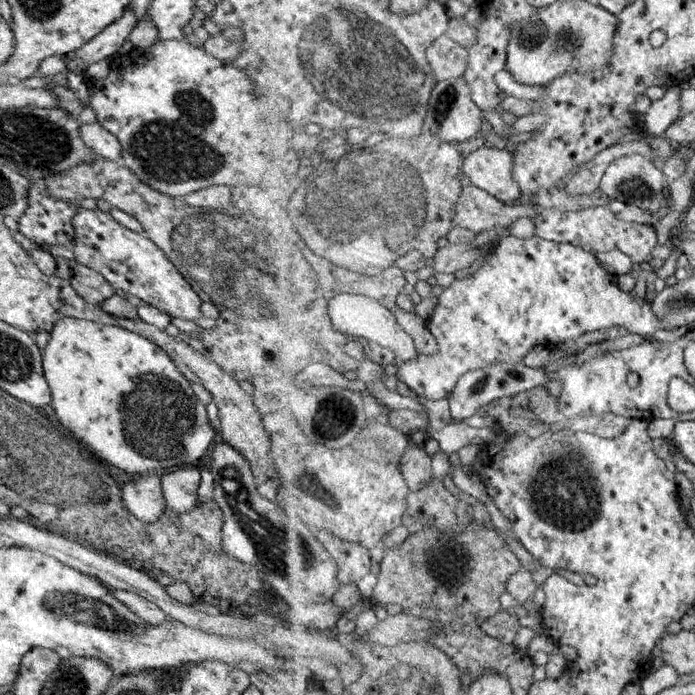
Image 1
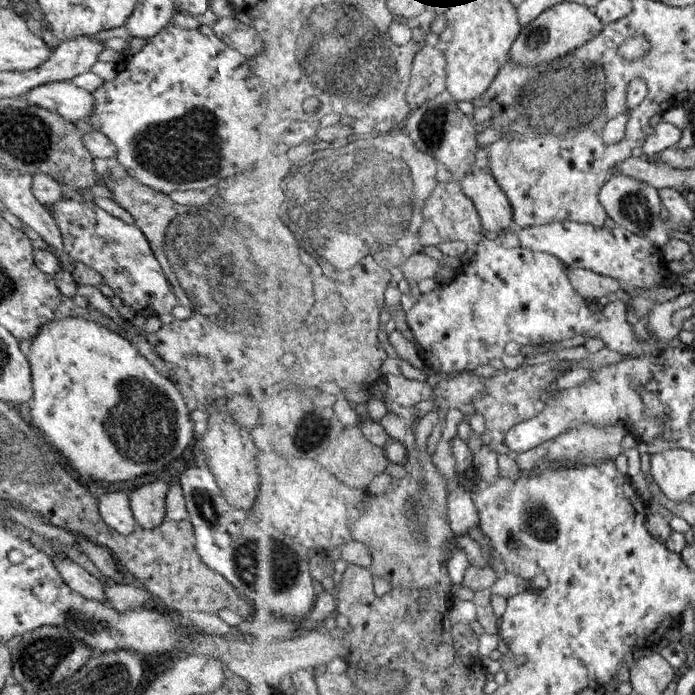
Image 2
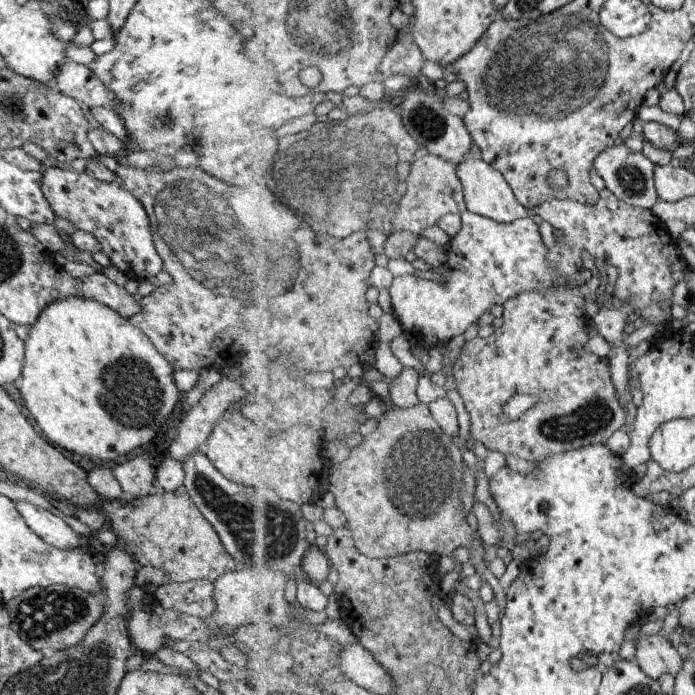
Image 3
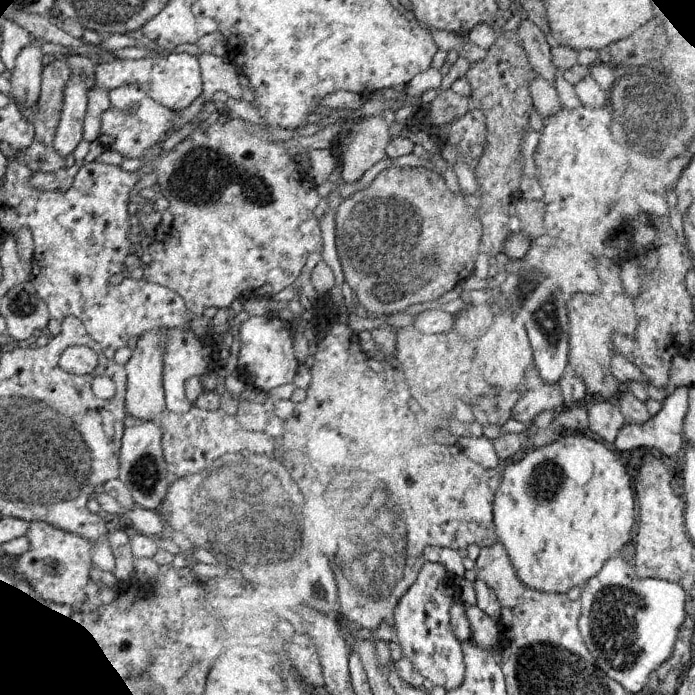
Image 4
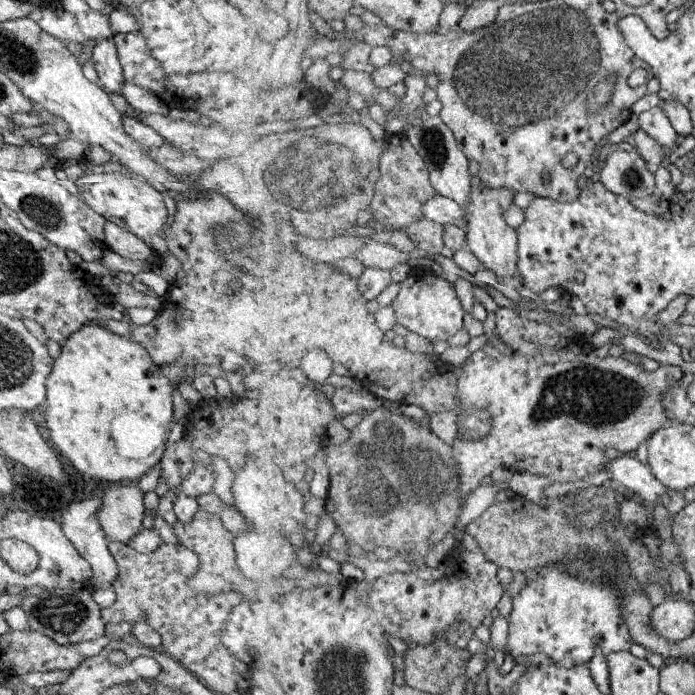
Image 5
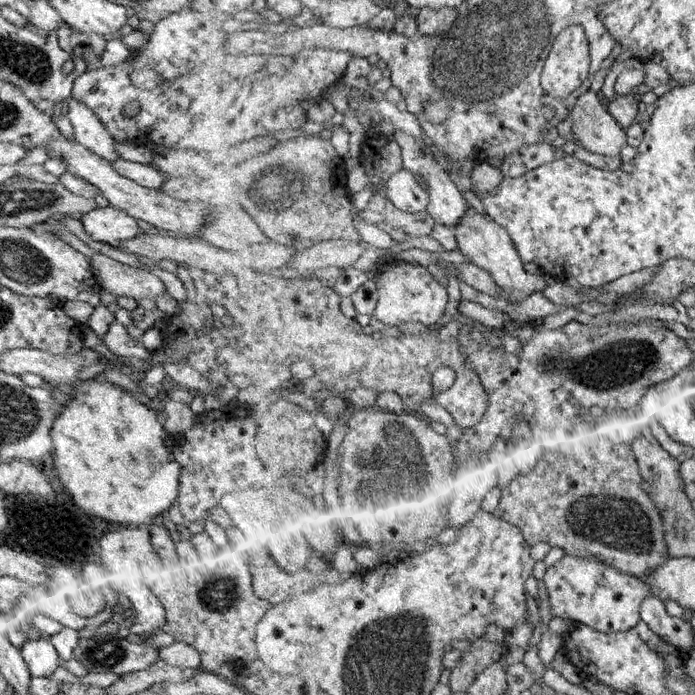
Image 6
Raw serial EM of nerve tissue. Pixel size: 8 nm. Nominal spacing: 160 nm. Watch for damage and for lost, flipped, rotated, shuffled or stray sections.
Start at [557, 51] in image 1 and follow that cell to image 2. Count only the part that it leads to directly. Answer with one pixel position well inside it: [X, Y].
[563, 30]

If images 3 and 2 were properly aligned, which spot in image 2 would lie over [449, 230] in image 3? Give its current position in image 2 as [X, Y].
[455, 258]

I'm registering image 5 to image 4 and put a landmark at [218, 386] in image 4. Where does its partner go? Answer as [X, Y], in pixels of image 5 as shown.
[428, 250]

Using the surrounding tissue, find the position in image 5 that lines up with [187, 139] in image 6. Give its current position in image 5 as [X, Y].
[215, 116]

